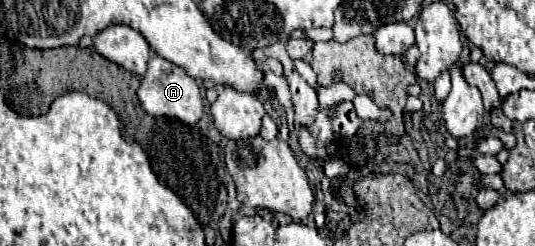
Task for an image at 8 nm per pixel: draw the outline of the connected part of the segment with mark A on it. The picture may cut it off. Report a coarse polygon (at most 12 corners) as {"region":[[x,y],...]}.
{"region":[[150,57],[138,103],[152,117],[198,123],[204,111],[184,69]]}

